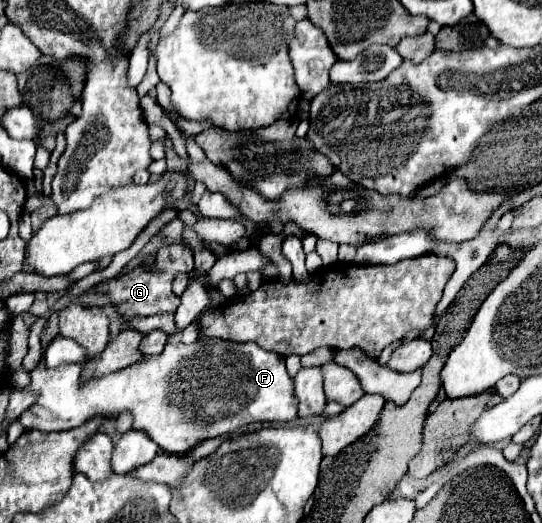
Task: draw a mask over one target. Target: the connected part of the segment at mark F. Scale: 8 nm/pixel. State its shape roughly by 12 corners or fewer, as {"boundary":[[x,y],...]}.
{"boundary":[[173,339],[81,383],[45,371],[25,429],[131,413],[165,453],[295,419],[285,359]]}

